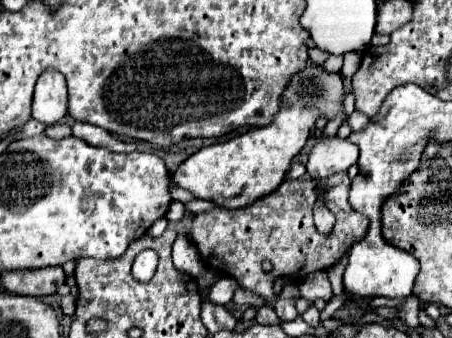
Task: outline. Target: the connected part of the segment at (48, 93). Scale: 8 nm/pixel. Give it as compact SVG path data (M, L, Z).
M45 70L35 86L33 118L51 126L67 116L67 84L59 70Z

